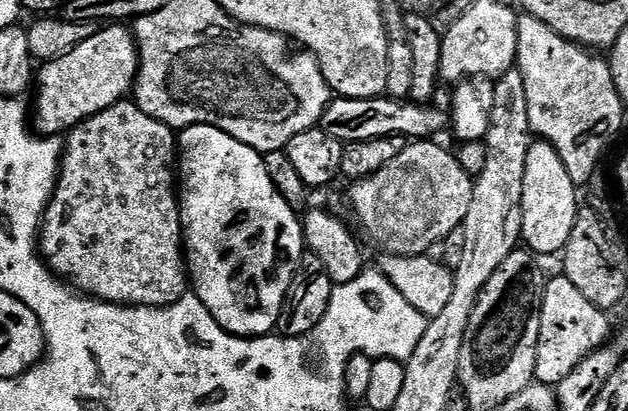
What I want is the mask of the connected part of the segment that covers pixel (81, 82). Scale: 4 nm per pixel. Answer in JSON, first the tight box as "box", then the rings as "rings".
{"box":[33,22,139,138],"rings":[[[123,22],[100,27],[93,38],[85,38],[85,42],[69,50],[69,54],[46,61],[38,69],[37,87],[33,92],[34,131],[44,138],[59,138],[70,133],[72,128],[93,114],[101,114],[109,110],[109,106],[128,99],[138,74],[139,47],[135,45],[134,31]]]}

